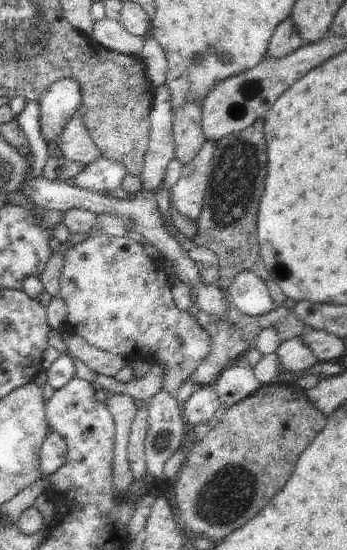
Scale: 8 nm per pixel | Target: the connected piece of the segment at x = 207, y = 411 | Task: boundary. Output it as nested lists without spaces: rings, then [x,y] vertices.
[[[213,385],[202,387],[190,394],[182,406],[184,422],[188,428],[208,422],[214,412],[220,408],[221,402]]]

